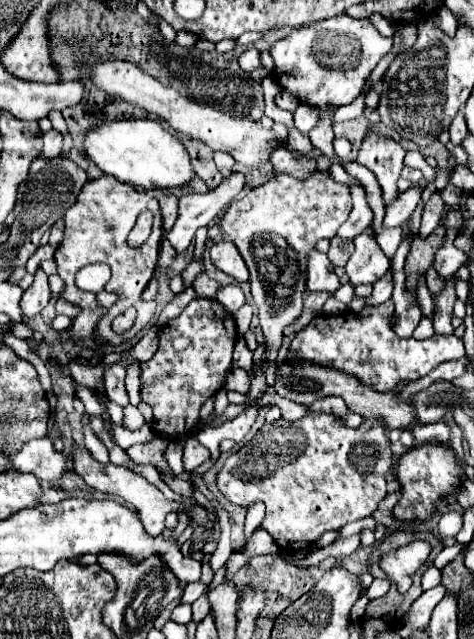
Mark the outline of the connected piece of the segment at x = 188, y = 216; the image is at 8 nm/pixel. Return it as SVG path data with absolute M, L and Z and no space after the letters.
M234 171L216 189L204 195L198 195L198 193L182 195L180 215L174 227L166 233L170 245L176 251L184 251L194 241L194 233L200 227L210 225L226 209L226 205L230 205L230 201L244 189L244 185L246 185L244 173Z

